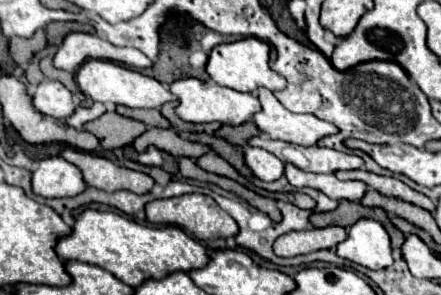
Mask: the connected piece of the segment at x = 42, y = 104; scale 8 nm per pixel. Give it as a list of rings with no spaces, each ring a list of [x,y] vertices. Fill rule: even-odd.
[[[46,80],[38,86],[34,86],[32,98],[34,98],[36,110],[40,110],[42,114],[48,114],[52,118],[68,120],[76,110],[72,92],[64,84],[54,82],[54,80]]]

